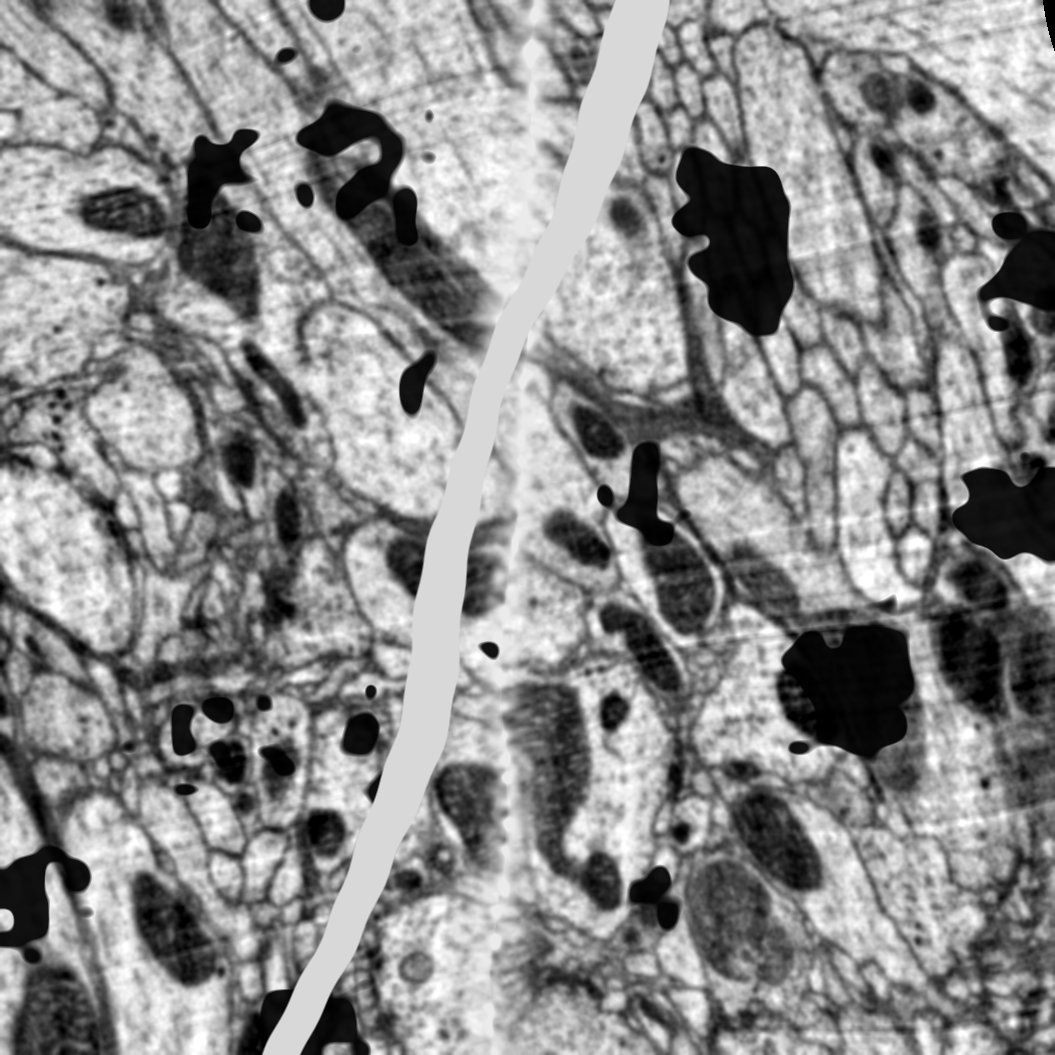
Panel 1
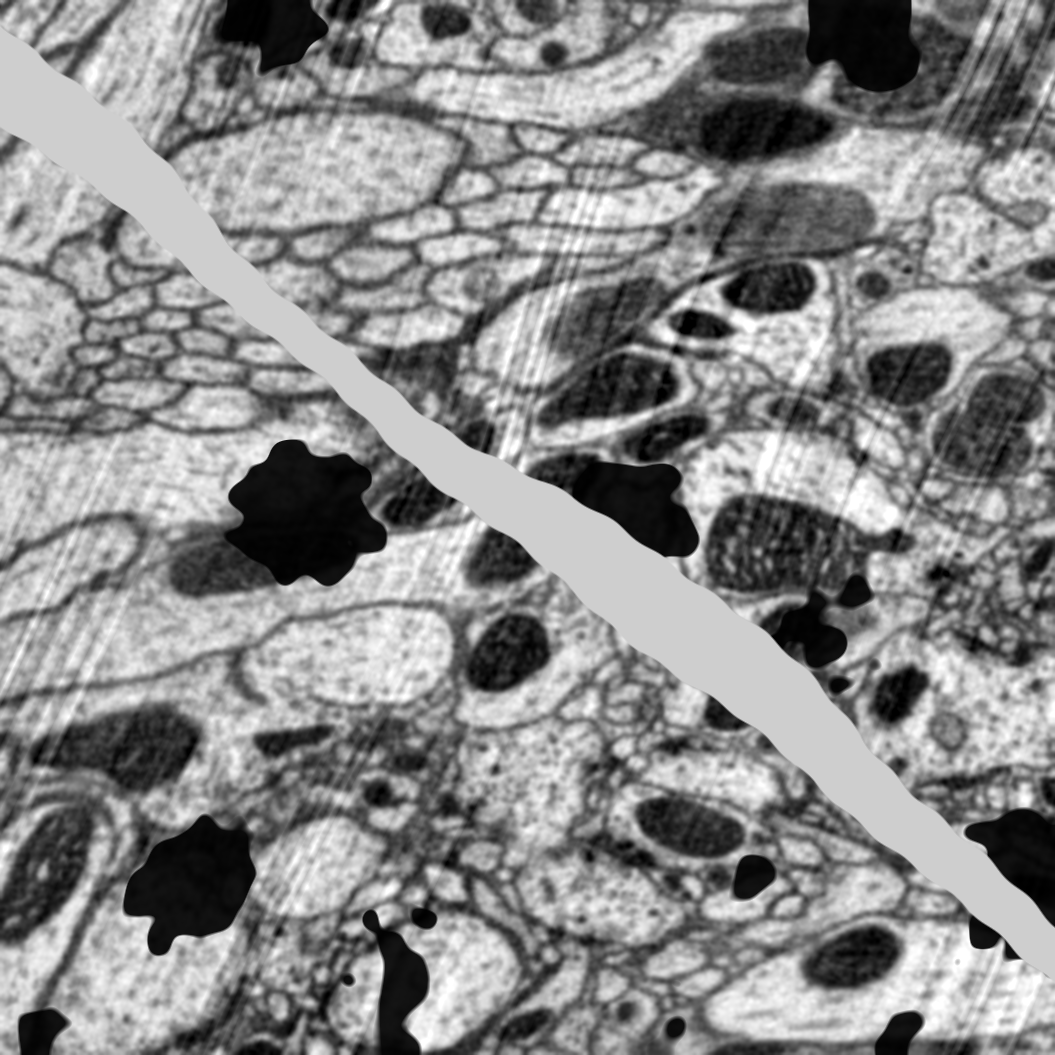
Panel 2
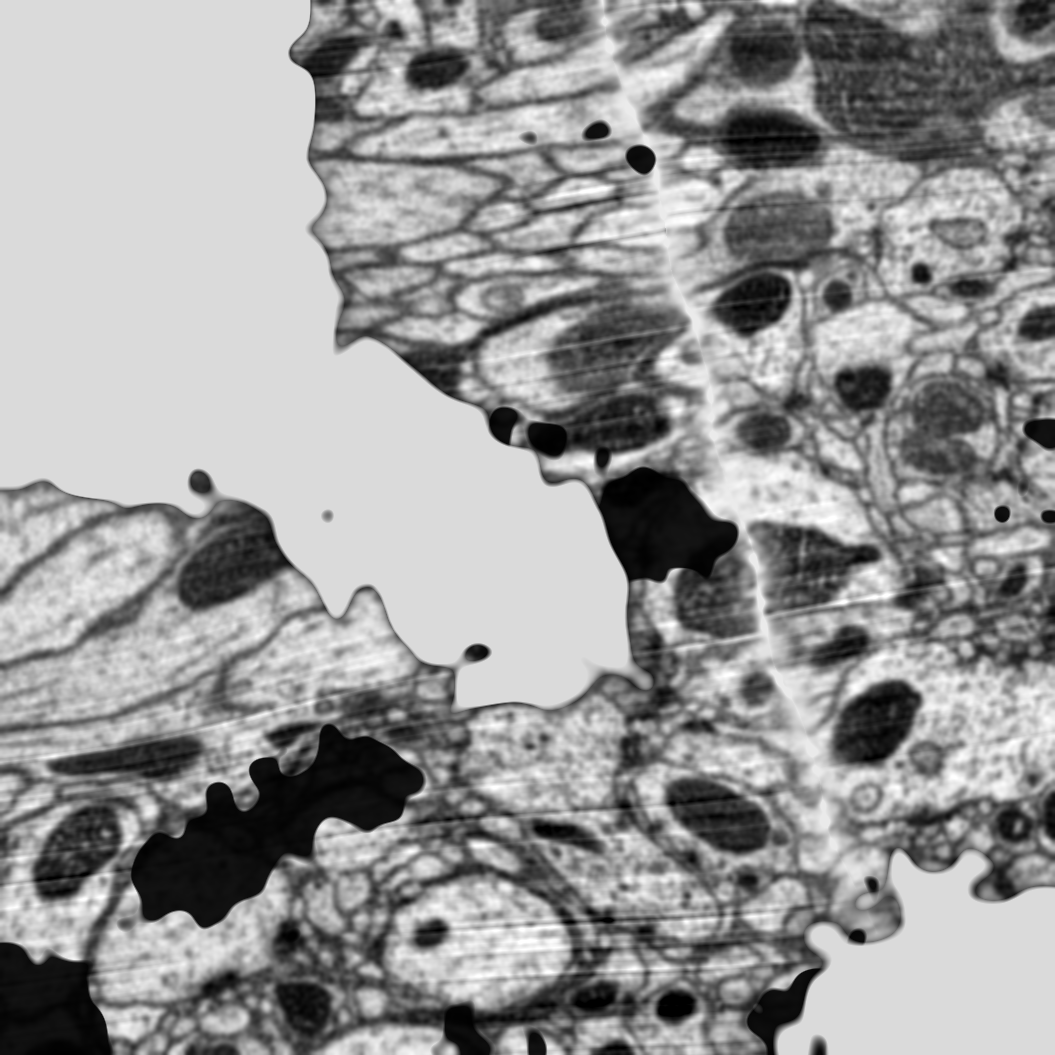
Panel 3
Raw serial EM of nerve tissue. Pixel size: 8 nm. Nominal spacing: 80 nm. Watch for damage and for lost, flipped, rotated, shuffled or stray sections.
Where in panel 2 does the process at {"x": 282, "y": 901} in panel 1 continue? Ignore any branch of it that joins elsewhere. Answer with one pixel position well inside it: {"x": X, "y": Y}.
{"x": 798, "y": 851}

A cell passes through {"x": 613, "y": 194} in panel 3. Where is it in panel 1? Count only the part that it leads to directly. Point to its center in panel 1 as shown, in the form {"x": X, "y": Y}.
{"x": 883, "y": 410}

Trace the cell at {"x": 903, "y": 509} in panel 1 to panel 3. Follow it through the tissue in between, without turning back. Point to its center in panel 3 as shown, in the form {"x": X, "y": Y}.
{"x": 637, "y": 193}

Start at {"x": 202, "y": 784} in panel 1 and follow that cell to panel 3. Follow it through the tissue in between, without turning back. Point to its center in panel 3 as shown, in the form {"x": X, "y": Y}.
{"x": 769, "y": 912}

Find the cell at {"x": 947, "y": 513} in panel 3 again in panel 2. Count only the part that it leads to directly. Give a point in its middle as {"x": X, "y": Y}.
{"x": 989, "y": 504}

